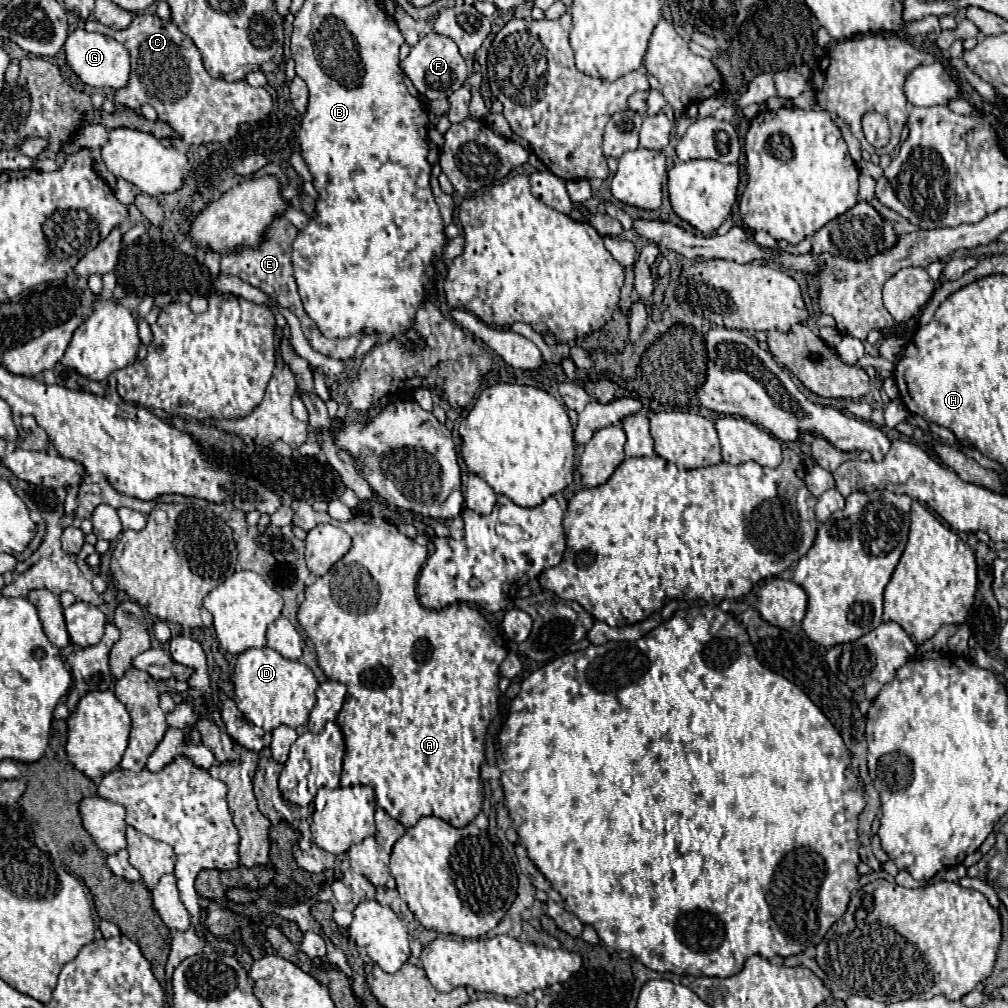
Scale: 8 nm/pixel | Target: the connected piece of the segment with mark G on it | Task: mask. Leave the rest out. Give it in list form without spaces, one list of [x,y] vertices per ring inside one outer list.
[[[74,30],[66,44],[64,44],[64,50],[66,50],[66,60],[70,64],[70,68],[74,68],[76,76],[88,84],[88,86],[94,86],[94,88],[112,88],[112,90],[120,90],[124,86],[128,86],[130,82],[130,56],[128,56],[128,50],[112,40],[110,36],[104,36],[104,34],[98,34],[98,32],[86,32],[86,30]]]

